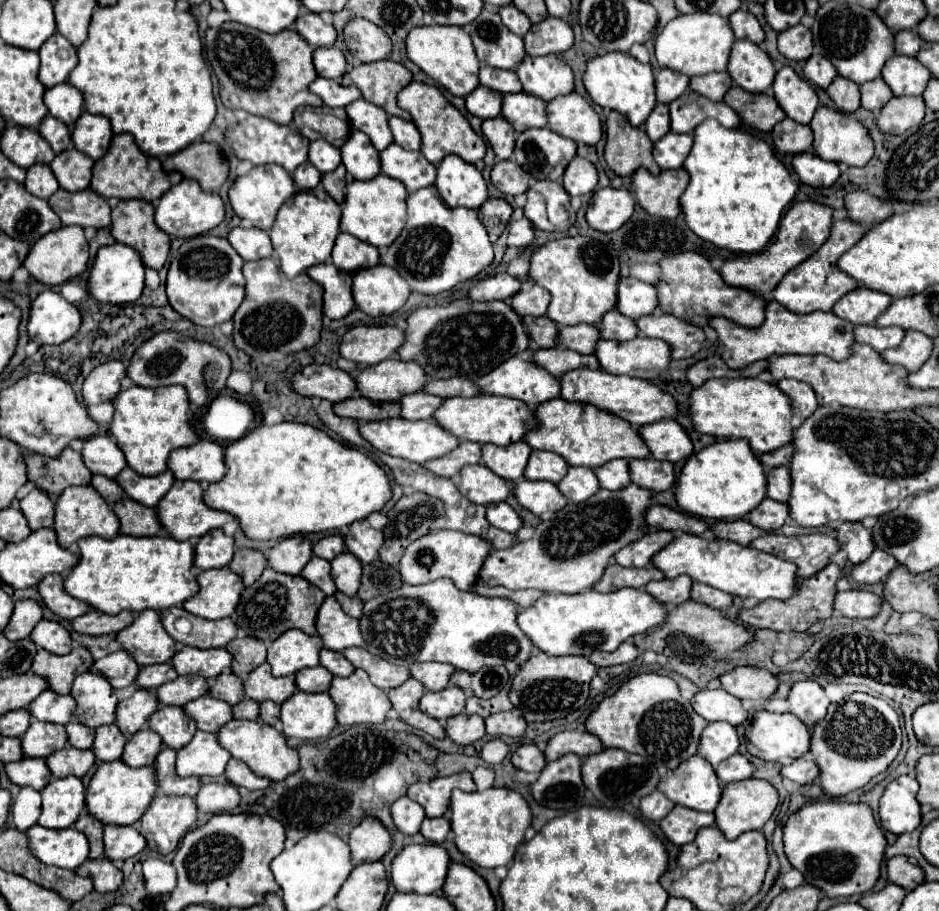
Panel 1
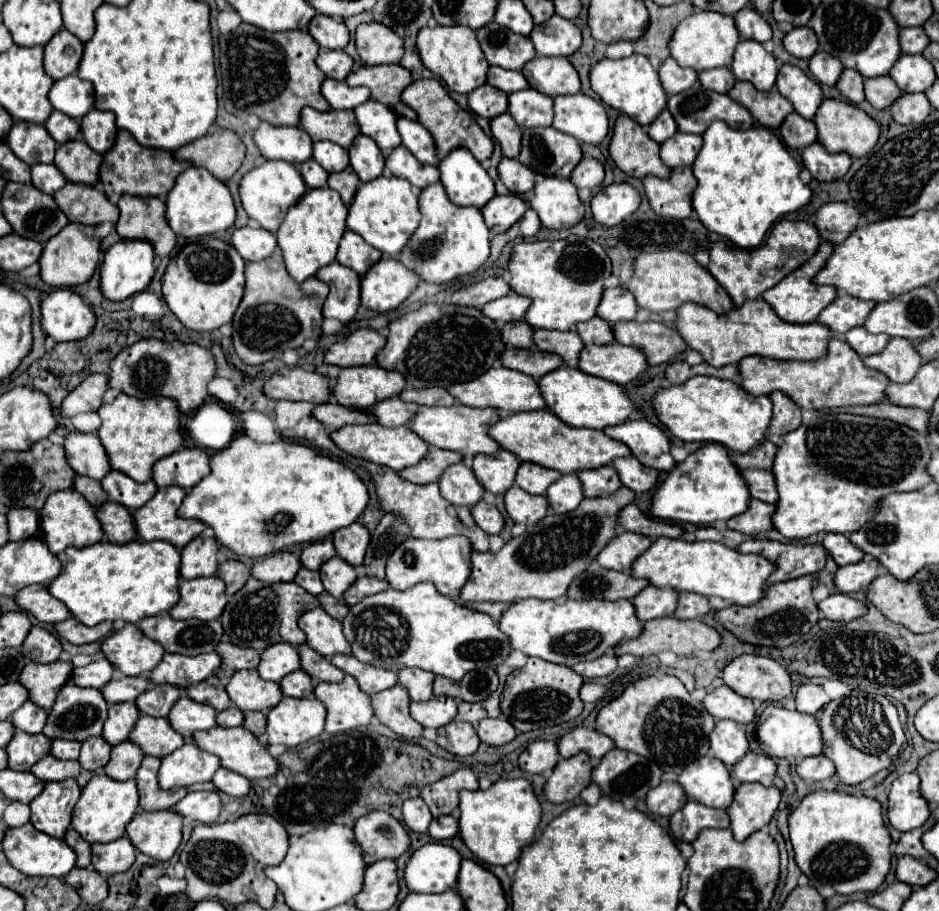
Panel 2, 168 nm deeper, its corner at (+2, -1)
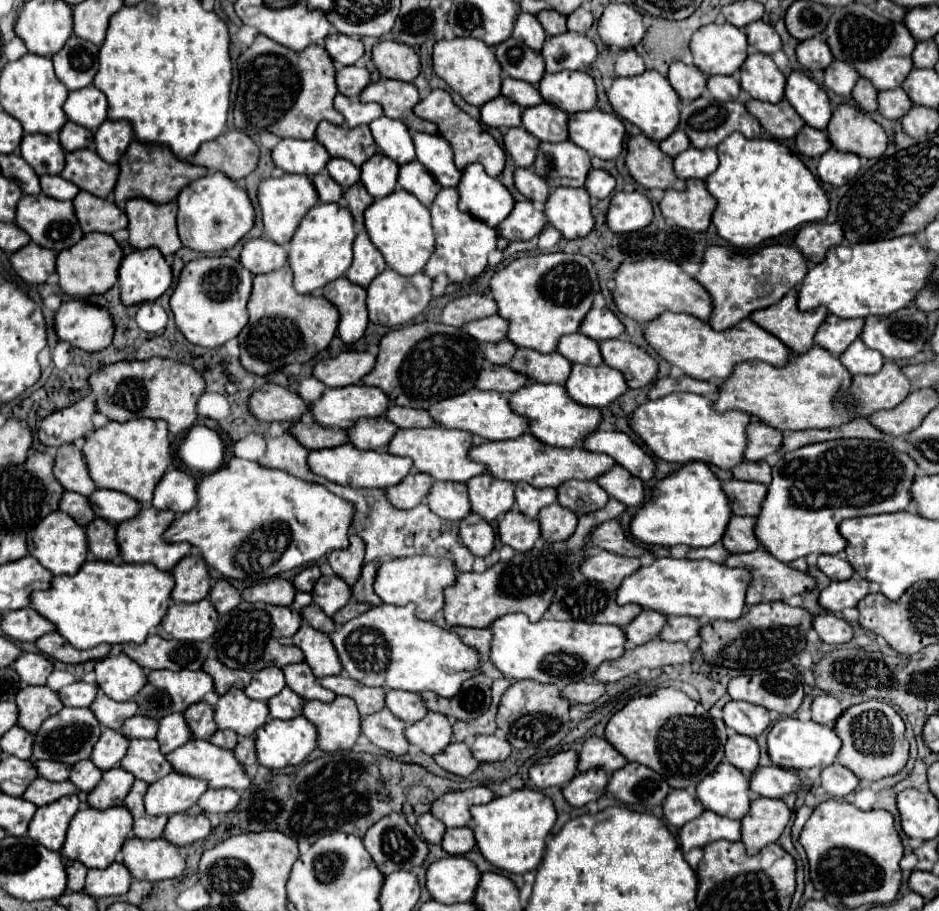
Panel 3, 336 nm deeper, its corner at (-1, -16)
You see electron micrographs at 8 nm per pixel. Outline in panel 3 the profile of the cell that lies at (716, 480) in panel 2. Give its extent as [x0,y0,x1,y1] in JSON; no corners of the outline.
[630,462,732,548]

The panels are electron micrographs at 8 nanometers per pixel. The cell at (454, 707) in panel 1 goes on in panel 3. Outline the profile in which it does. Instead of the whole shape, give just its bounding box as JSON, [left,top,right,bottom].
[404,712,452,756]

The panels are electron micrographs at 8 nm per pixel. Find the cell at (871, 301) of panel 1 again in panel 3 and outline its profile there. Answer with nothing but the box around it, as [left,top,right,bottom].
[814,314,862,356]

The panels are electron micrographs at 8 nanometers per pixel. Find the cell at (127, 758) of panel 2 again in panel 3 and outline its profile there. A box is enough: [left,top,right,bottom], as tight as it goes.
[88,768,134,808]

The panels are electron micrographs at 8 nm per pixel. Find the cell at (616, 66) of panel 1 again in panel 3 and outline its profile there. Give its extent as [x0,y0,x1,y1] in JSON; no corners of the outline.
[608,70,680,142]

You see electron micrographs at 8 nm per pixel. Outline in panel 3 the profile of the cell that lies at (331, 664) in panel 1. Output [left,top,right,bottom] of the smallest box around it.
[282,662,334,702]

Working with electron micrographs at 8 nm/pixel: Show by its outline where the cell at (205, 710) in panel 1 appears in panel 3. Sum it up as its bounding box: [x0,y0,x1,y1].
[156,712,190,754]

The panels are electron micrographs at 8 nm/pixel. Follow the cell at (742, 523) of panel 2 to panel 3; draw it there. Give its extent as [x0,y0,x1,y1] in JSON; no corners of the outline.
[722,516,758,552]

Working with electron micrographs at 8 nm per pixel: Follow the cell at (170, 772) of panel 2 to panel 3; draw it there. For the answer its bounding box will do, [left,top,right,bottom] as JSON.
[144,772,206,816]

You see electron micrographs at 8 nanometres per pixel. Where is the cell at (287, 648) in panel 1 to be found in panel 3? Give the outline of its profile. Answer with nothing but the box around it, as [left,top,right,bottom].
[244,668,284,700]

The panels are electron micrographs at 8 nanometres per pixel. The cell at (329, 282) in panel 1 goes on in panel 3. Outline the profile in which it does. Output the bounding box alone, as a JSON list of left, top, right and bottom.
[322,278,368,344]

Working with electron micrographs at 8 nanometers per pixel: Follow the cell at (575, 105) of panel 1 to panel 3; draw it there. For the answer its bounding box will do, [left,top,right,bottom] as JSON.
[570,108,626,160]

